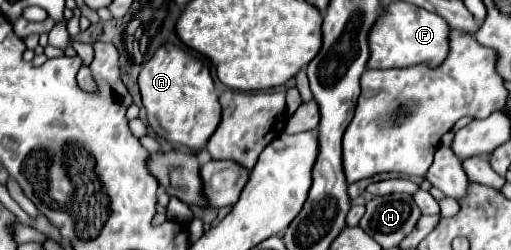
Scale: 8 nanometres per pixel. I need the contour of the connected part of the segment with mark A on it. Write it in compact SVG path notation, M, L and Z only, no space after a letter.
M166 44L144 64L138 86L154 132L168 142L190 148L194 154L202 152L220 124L220 104L210 66L198 56L176 48L174 44Z

